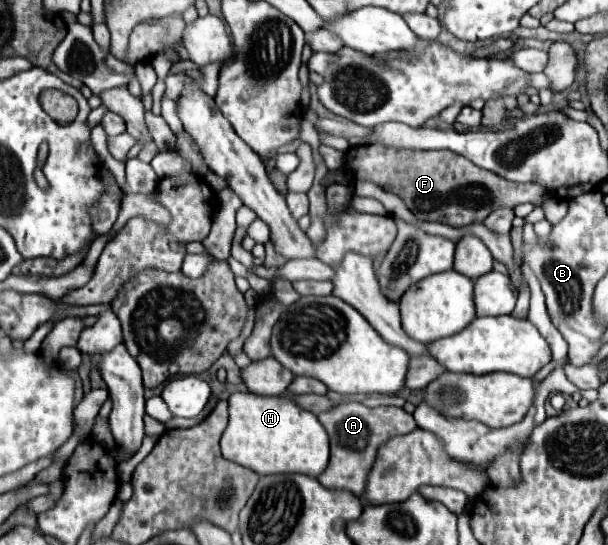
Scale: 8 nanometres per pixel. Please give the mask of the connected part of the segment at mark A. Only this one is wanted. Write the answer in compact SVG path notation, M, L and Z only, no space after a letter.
M344 403L332 411L318 415L320 423L330 437L330 461L328 467L318 475L318 481L328 489L348 489L354 495L362 495L366 485L368 469L376 459L376 449L386 437L404 435L416 429L416 421L404 409L398 407L376 407L370 409L362 403Z

